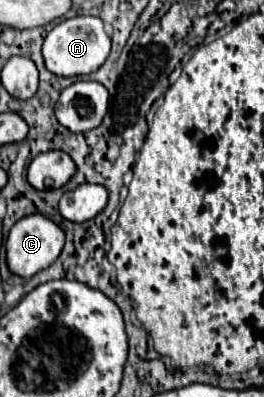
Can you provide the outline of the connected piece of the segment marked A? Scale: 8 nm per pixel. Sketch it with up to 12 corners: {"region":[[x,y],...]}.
{"region":[[99,17],[65,19],[43,41],[57,77],[97,71],[111,51]]}

